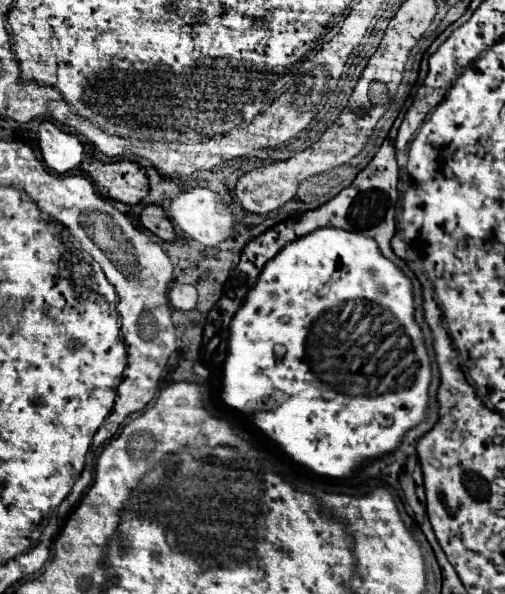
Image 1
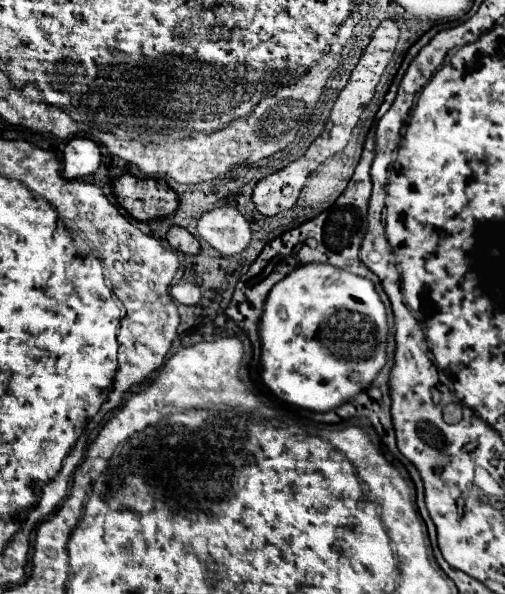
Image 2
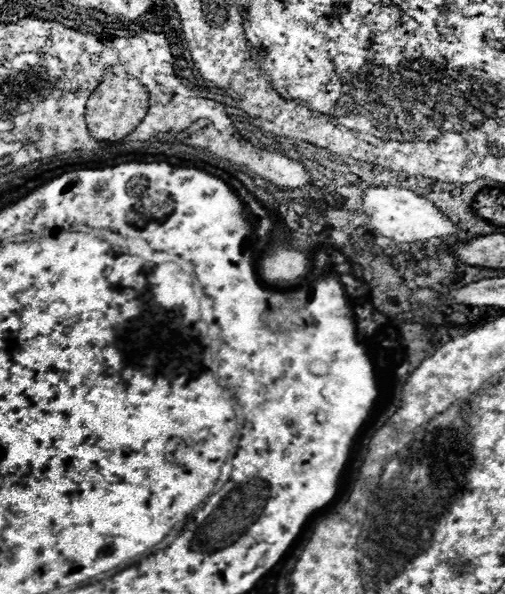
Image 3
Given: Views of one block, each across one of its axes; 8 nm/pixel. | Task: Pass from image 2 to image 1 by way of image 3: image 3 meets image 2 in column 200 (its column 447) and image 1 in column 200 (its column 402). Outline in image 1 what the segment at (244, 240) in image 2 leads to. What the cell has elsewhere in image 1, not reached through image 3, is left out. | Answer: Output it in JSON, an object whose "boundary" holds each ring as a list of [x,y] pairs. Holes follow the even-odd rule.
{"boundary":[[[194,188],[190,192],[180,194],[178,198],[172,200],[168,216],[186,232],[190,238],[202,242],[204,246],[218,246],[220,242],[228,240],[234,228],[234,216],[228,204],[222,202],[222,196],[208,190],[208,188]]]}

